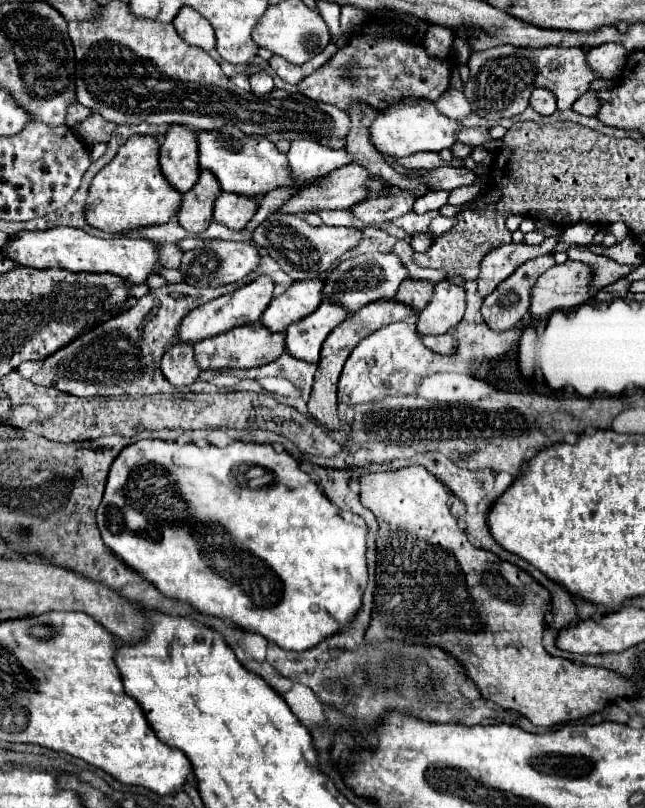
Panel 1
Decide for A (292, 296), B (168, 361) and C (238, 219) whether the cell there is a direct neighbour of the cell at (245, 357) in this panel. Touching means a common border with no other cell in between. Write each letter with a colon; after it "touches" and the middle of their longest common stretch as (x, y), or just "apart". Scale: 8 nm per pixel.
A: touches (270, 329)
B: touches (195, 358)
C: apart

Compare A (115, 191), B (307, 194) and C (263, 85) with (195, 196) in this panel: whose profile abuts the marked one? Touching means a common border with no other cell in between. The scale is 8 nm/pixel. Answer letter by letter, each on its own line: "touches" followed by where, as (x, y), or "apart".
A: touches (181, 204)
B: apart
C: apart

